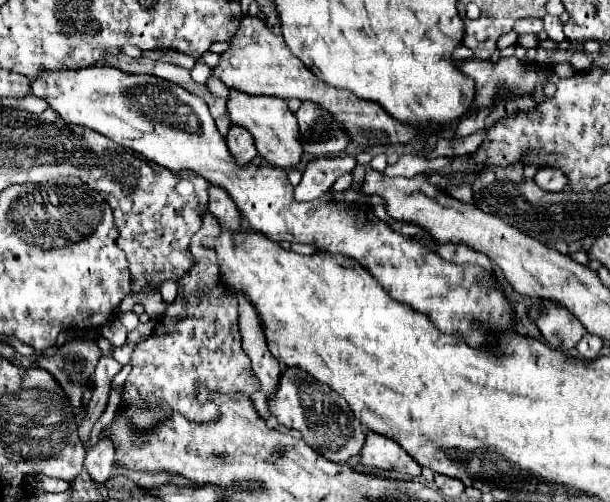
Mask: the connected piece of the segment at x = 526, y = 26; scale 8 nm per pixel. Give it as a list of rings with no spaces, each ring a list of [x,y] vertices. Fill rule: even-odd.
[[[519,19],[513,27],[515,33],[535,33],[539,35],[543,31],[543,19]]]

